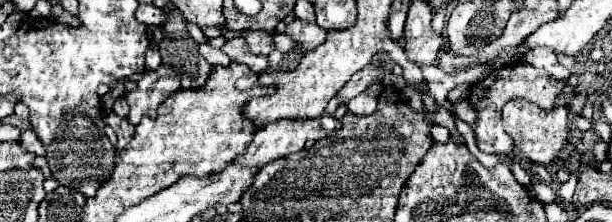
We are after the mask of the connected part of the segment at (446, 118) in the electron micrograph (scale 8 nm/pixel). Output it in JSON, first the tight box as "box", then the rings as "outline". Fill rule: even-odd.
{"box":[436,106,464,142],"outline":[[[438,106],[438,114],[436,114],[436,122],[440,124],[440,126],[446,126],[448,130],[450,130],[450,134],[454,134],[460,142],[464,142],[464,138],[462,138],[462,134],[456,130],[456,124],[454,124],[454,116],[450,114],[450,112],[446,112],[442,106]]]}

